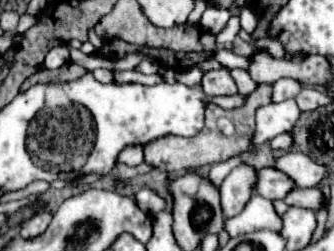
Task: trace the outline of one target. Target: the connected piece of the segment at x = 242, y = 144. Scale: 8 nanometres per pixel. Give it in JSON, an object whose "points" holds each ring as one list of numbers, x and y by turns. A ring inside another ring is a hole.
{"points":[[259,84,247,98,245,104,237,110,221,110,215,104,207,104,207,120,205,126,199,134,195,134,193,138,181,138,181,136,163,136,157,138,149,144,145,144,145,160,159,168,159,170,167,170,167,172,181,172,181,170,195,170,199,166,205,164,215,164,215,162,225,162,241,152,255,152,255,144,253,144,253,132,255,132,255,112,257,108,271,104,271,92,273,92,273,84],[219,116,227,116,231,118,231,122,235,124,235,134,231,138,223,136,217,126,215,120]]}

